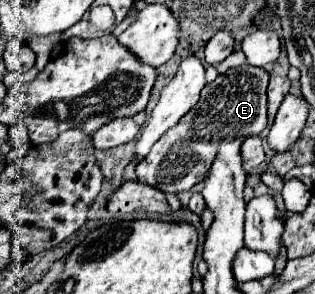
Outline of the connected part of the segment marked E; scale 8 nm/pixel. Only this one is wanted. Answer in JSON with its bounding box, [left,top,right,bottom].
[135,63,269,193]

